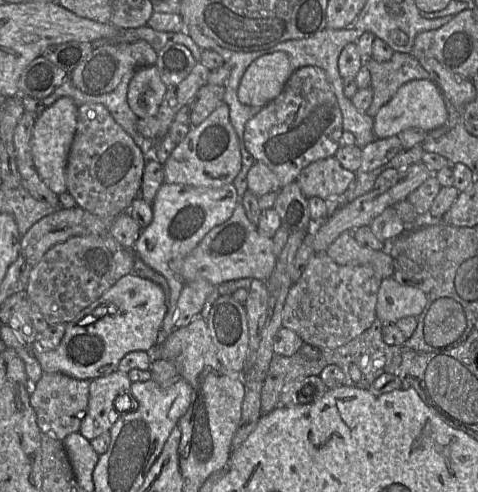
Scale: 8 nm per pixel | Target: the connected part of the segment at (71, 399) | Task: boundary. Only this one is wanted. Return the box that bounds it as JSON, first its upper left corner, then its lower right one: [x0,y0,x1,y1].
[29,373,90,440]

